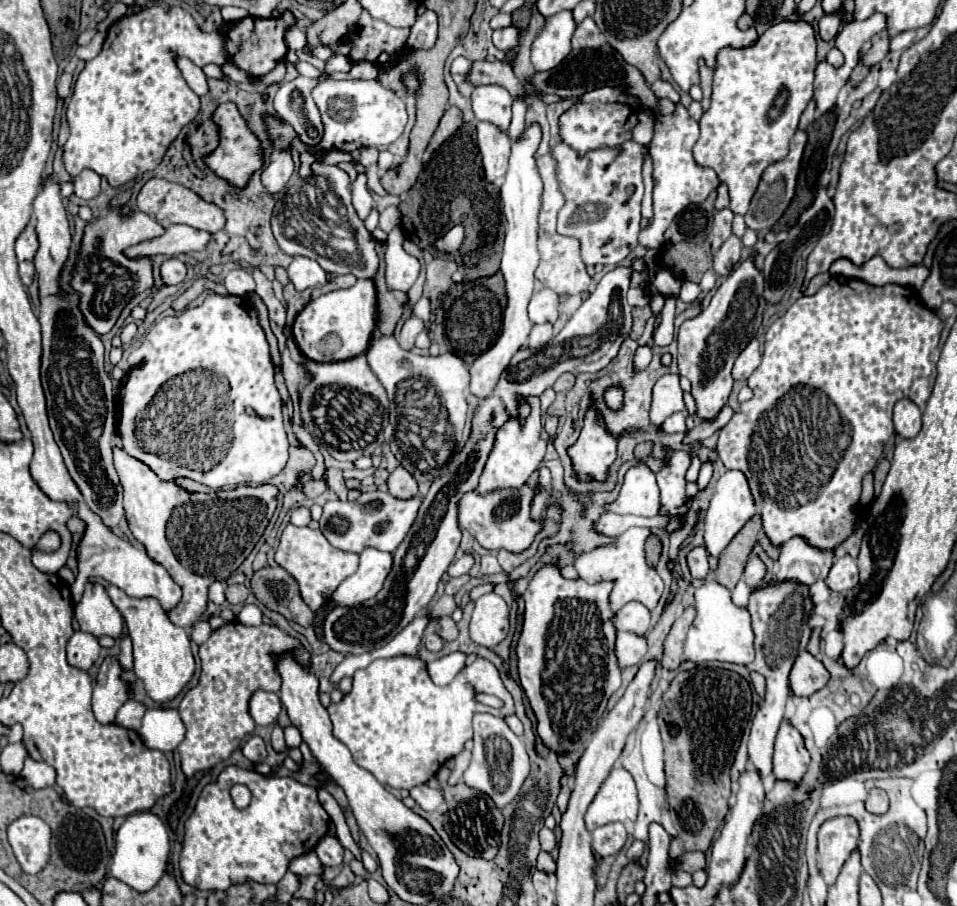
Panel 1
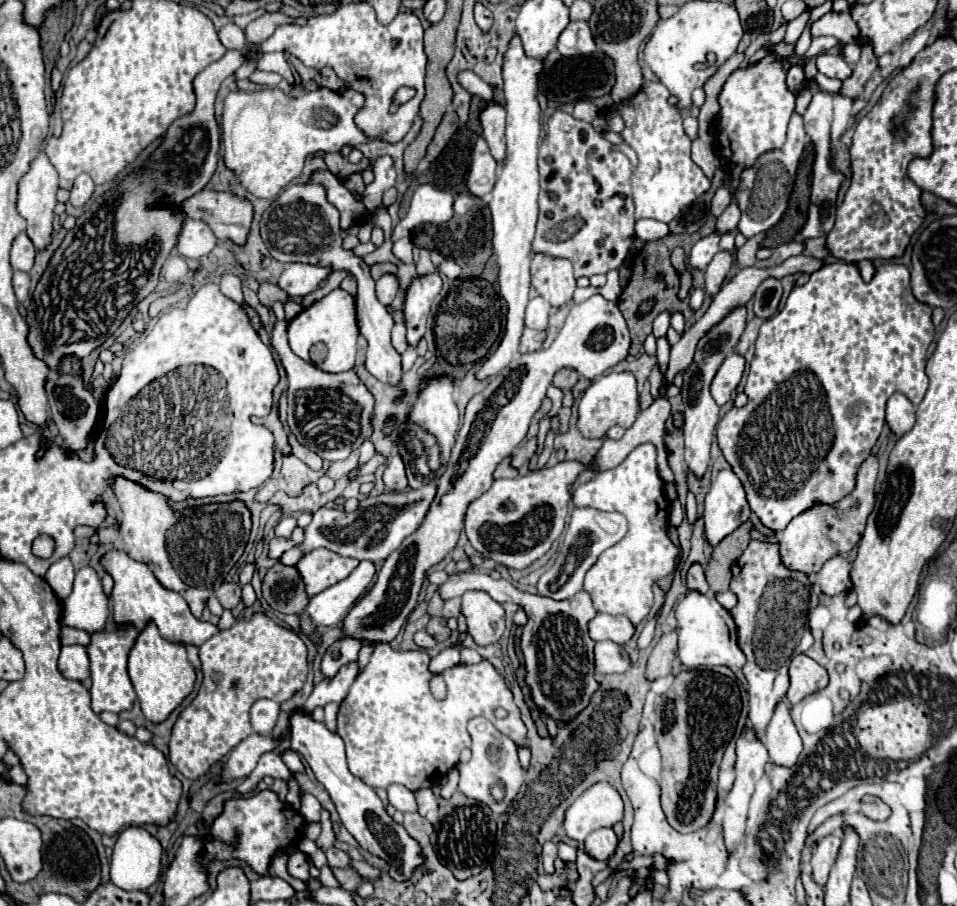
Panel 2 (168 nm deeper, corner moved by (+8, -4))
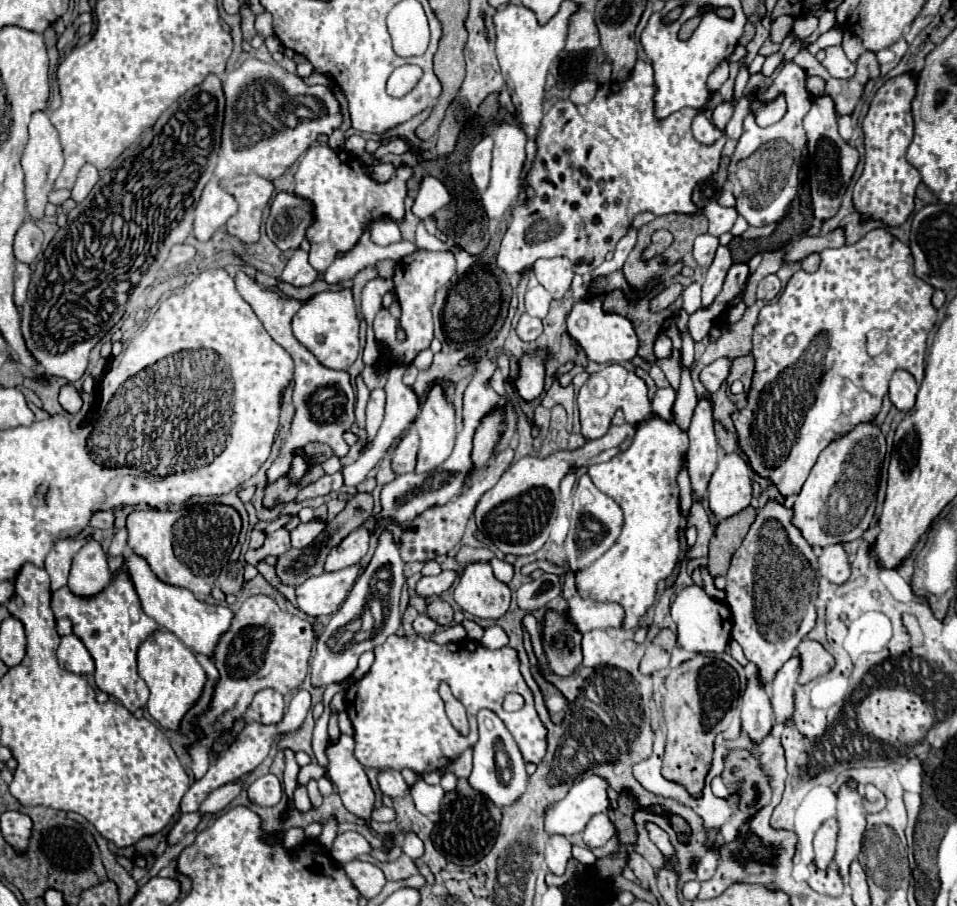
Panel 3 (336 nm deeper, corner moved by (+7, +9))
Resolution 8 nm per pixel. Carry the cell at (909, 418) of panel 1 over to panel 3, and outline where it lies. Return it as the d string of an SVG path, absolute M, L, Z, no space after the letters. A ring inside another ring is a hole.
M897 370L889 384L889 400L895 404L897 410L909 412L915 406L917 390L919 390L919 386L917 386L915 378L905 370Z

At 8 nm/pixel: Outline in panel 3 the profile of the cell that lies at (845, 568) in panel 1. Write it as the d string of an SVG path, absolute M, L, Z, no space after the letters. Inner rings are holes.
M841 544L823 548L823 552L819 556L819 574L835 584L843 584L849 578L847 552L843 550Z

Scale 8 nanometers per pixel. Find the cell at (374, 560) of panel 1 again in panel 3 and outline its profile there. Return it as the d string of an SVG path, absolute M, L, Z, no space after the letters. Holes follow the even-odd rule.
M353 564L337 572L323 572L309 578L305 584L297 586L299 610L311 618L337 612L359 574L361 566Z

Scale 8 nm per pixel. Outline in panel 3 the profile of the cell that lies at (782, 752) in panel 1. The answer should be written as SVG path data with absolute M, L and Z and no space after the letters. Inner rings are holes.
M793 656L789 662L783 664L783 668L777 672L775 680L767 688L777 724L785 724L793 716L793 710L795 710L793 708L793 694L795 694L797 676L799 676L799 658Z

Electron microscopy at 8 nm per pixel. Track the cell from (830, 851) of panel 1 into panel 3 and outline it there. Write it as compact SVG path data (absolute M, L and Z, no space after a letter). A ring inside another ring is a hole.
M831 818L823 822L823 826L817 830L813 846L815 846L815 864L817 868L825 870L835 854L835 840L837 840L837 822Z

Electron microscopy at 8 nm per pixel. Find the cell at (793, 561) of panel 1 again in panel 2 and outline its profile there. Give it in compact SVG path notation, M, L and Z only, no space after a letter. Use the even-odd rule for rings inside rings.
M870 455L864 459L864 463L858 467L856 473L856 485L852 493L848 493L838 503L814 503L810 509L796 515L786 531L780 533L780 555L784 559L786 567L796 567L798 571L804 571L806 575L818 571L830 557L840 555L850 549L854 549L864 533L866 519L874 509L874 487L876 487L876 475L878 475L878 459L876 455Z

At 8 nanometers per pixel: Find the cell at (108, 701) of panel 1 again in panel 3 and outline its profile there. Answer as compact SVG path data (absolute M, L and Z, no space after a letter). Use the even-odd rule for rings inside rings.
M125 572L117 576L109 584L107 590L103 590L97 598L79 598L69 592L67 586L53 592L51 600L53 612L57 618L71 618L73 622L73 634L81 638L81 642L87 646L89 654L95 660L95 684L99 690L107 692L115 700L119 700L129 712L143 708L149 698L147 684L137 674L137 648L139 644L159 630L159 624L149 618L137 598L137 592Z

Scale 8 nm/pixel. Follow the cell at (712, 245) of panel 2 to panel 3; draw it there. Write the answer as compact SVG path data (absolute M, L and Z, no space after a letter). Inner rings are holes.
M701 234L695 238L695 246L693 246L693 256L697 260L697 264L701 268L709 268L715 256L715 250L719 246L719 240L713 238L711 234Z

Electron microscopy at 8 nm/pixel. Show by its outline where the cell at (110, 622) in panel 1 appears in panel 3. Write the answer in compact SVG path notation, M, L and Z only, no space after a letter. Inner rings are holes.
M91 540L75 554L67 586L73 594L81 594L81 598L93 598L93 594L101 594L109 582L111 574L107 568L107 556L99 542Z

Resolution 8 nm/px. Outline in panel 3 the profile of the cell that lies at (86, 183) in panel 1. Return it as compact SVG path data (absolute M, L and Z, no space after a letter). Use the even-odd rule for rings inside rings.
M85 164L81 170L79 170L79 176L77 176L77 182L71 190L71 198L75 202L83 202L87 198L87 194L91 192L91 188L97 184L99 180L99 174L97 174L97 168L93 164Z

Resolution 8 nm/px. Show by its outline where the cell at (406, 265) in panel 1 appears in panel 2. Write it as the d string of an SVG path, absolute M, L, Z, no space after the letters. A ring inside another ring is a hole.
M384 275L376 281L376 297L382 305L390 305L398 293L398 281L394 275Z

